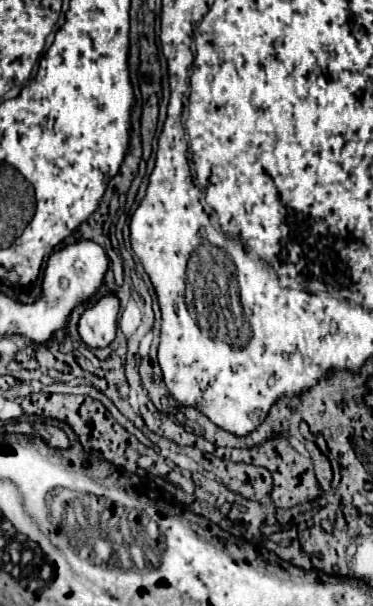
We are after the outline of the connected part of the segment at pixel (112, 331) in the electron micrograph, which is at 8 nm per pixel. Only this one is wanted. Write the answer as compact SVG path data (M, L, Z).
M109 292L95 300L79 318L77 332L85 346L89 348L107 348L117 334L117 314L119 298L115 292Z

